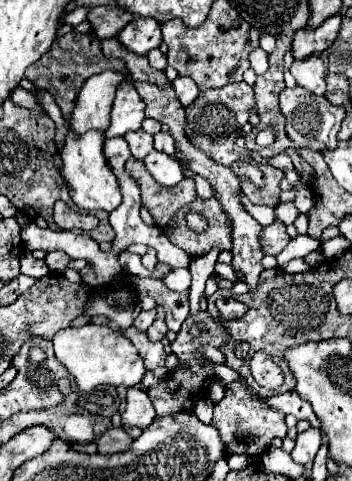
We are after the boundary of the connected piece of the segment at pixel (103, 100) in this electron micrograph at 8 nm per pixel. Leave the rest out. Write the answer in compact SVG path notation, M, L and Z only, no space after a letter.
M104 70L84 82L70 118L70 126L78 134L84 134L92 128L100 130L108 128L108 114L110 114L108 110L112 108L116 86L122 80L130 82L132 76L116 70Z

